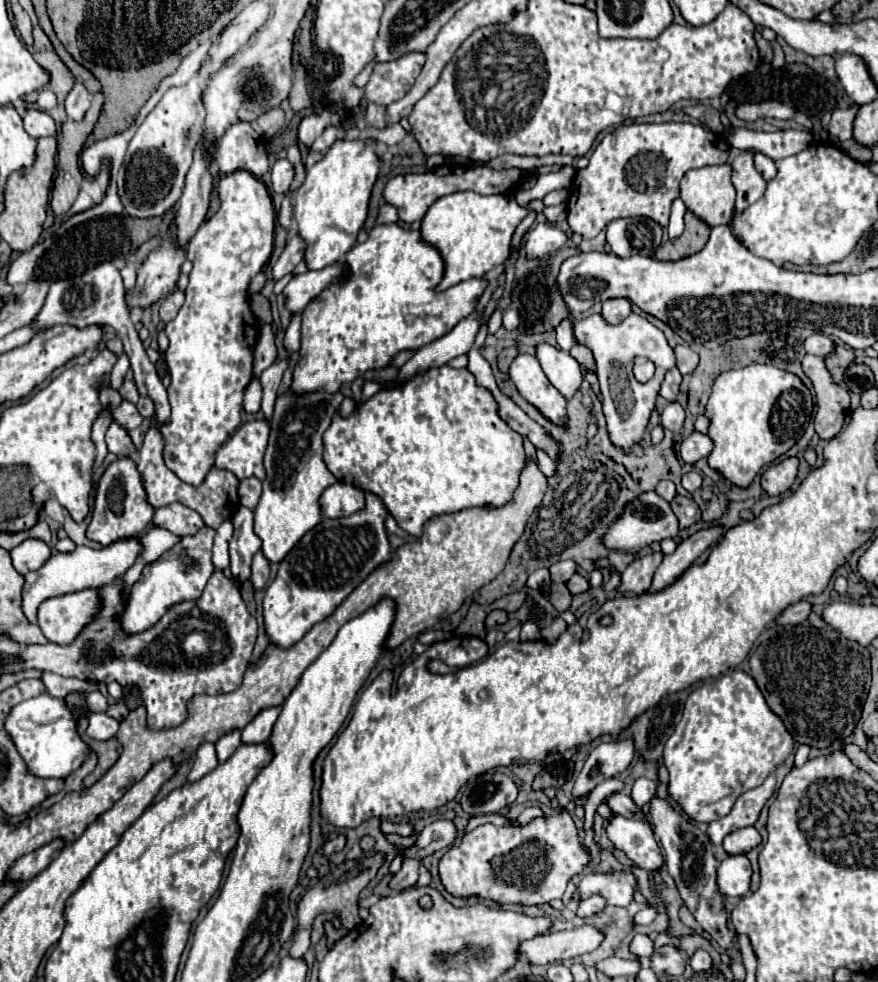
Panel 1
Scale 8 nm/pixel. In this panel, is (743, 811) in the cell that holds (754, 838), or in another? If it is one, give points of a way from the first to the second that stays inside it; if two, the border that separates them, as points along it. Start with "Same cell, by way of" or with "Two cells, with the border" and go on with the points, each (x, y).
Two cells, with the border (722, 846), (724, 838), (728, 834), (731, 834), (736, 830), (745, 828), (746, 826), (754, 825)

